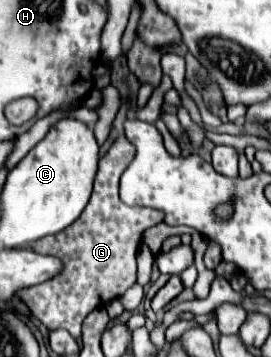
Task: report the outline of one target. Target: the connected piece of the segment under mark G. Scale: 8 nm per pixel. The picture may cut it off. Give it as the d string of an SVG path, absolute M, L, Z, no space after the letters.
M125 136L117 138L109 152L99 160L93 194L83 214L73 222L73 226L67 226L67 230L31 244L31 248L39 250L41 254L57 254L65 264L63 276L59 274L59 278L51 278L39 286L21 290L19 294L33 316L49 330L63 328L69 330L73 338L81 338L81 324L85 316L91 310L123 296L123 292L137 282L135 254L141 244L143 232L149 226L159 224L163 220L163 214L159 214L159 210L155 208L127 206L121 202L119 178L133 156L135 148L131 146L131 142Z

